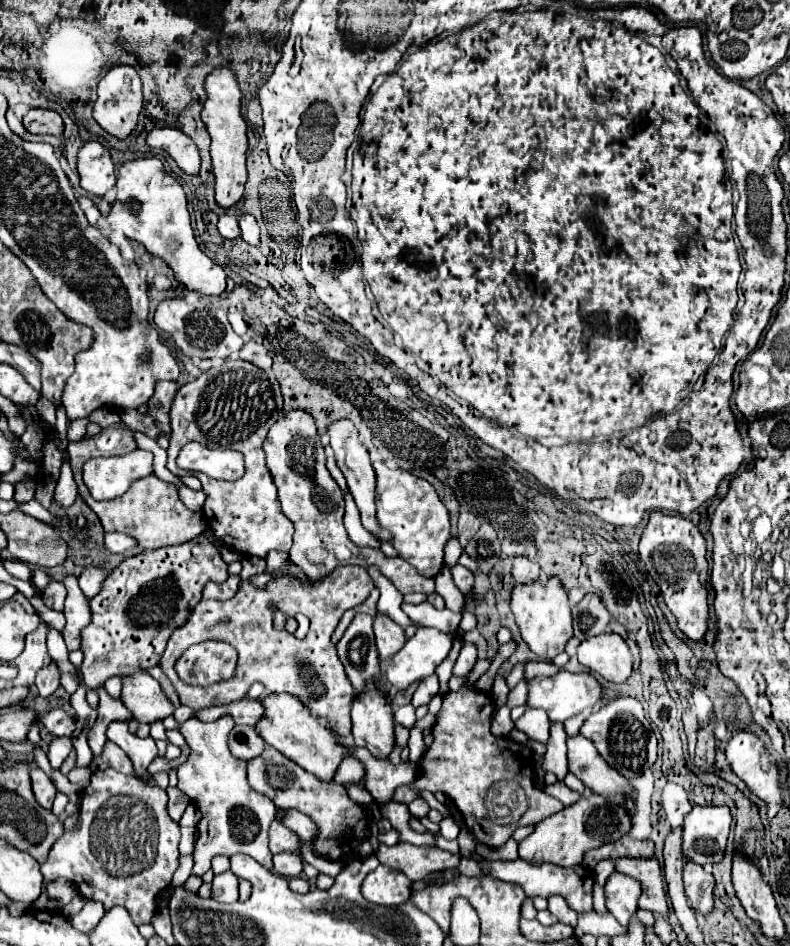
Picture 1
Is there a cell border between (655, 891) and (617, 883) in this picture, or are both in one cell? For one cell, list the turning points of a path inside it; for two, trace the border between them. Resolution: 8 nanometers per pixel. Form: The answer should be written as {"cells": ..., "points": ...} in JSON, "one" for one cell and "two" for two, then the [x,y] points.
{"cells":"two","points":[[615,871],[627,874],[642,883],[642,895],[638,902],[639,907]]}

